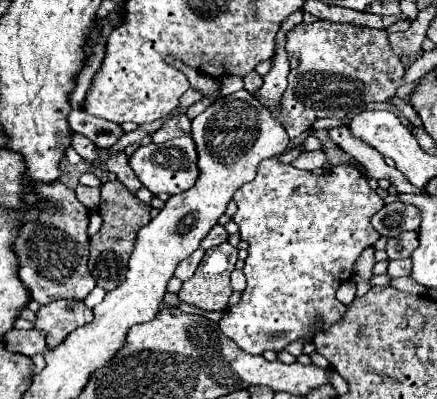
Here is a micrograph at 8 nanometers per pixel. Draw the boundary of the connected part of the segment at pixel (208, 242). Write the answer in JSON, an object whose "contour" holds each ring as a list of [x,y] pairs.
{"contour":[[[215,224],[213,228],[211,228],[211,232],[201,240],[201,248],[203,250],[209,250],[209,248],[215,248],[215,246],[219,246],[219,244],[223,244],[223,242],[227,242],[227,232],[225,232],[225,228],[223,226],[219,226],[219,224]]]}

